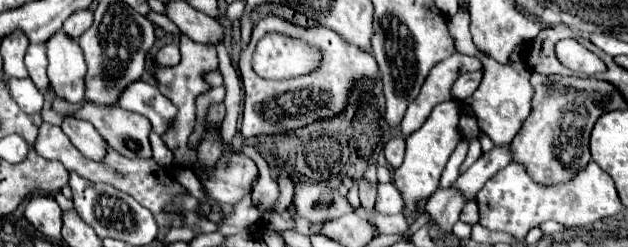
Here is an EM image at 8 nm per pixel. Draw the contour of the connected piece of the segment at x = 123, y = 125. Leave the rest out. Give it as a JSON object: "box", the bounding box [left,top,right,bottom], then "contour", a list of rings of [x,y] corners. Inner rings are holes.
{"box":[74,106,152,158],"contour":[[[84,106],[74,114],[76,118],[88,120],[106,140],[110,148],[120,152],[126,158],[152,158],[150,146],[150,120],[140,114],[130,114],[120,106],[114,110],[98,110],[98,106]]]}

